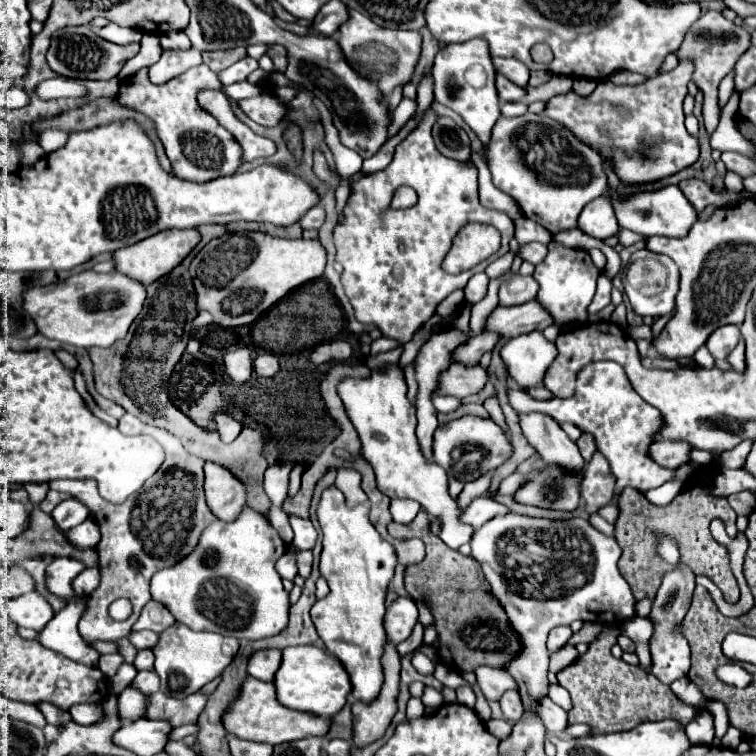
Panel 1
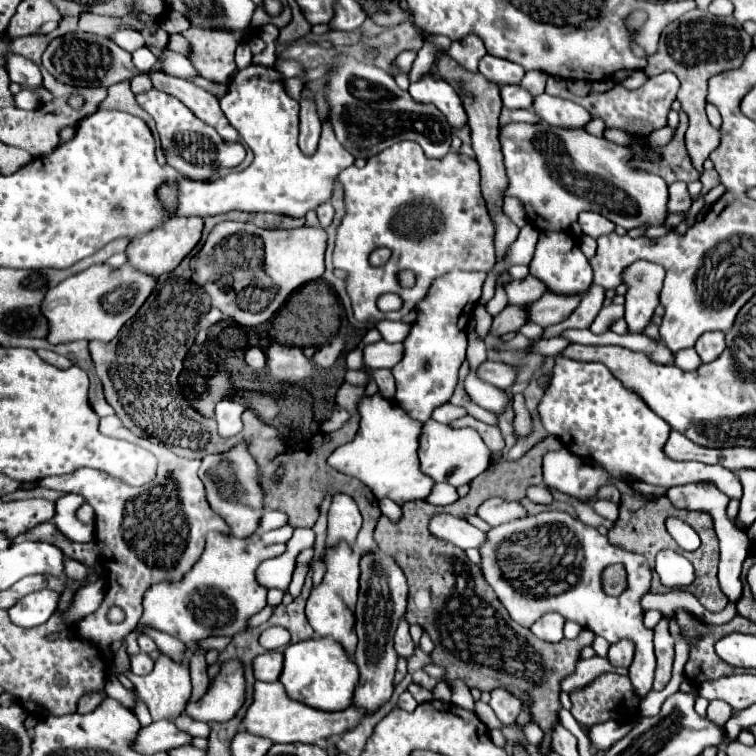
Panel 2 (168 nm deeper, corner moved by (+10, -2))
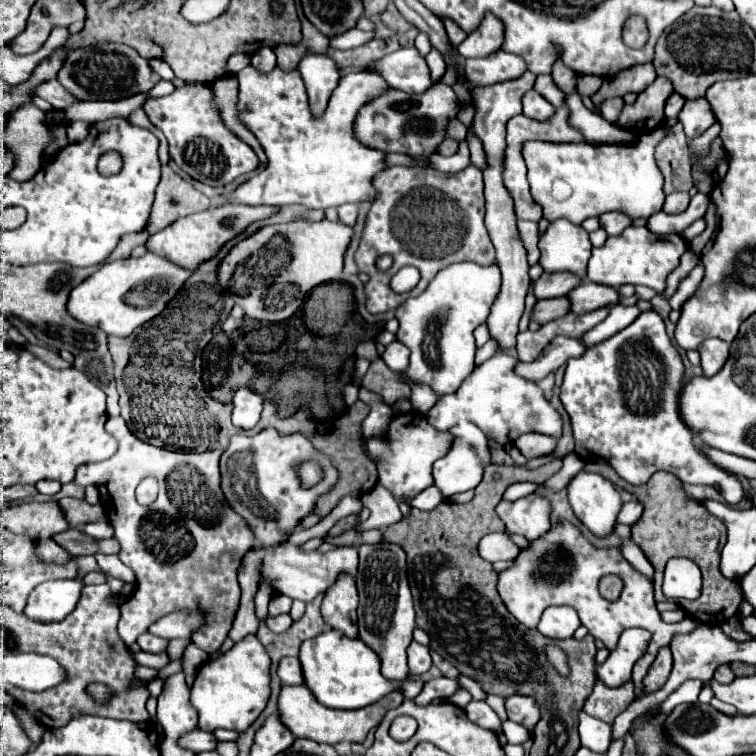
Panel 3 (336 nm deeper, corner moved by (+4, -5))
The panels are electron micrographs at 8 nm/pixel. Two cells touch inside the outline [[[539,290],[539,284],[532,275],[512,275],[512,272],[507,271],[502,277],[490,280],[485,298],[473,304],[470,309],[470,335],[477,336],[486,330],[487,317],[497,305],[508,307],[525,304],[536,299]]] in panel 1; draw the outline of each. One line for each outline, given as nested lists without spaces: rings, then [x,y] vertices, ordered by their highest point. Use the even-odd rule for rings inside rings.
[[[507,271],[502,277],[490,280],[485,298],[472,305],[468,324],[470,335],[477,336],[486,330],[487,317],[489,317],[495,308],[497,308],[497,305],[499,305],[498,290],[500,289],[501,283],[510,276],[512,276],[512,272]]]
[[[514,274],[504,279],[498,290],[500,306],[517,306],[534,300],[540,290],[539,284],[532,275]]]

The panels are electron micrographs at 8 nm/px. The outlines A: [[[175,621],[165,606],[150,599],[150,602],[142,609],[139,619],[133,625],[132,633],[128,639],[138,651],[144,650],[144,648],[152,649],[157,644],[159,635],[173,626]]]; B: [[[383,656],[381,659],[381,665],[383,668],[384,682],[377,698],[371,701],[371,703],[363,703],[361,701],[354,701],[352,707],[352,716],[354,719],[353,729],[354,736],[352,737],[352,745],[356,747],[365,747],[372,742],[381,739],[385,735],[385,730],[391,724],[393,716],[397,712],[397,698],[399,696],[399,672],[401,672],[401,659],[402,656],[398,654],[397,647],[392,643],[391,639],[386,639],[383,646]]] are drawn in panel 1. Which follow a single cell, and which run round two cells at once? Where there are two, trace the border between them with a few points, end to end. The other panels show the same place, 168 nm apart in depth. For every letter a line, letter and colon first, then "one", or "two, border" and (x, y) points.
A: two, border (132, 632), (148, 629), (158, 635)
B: one

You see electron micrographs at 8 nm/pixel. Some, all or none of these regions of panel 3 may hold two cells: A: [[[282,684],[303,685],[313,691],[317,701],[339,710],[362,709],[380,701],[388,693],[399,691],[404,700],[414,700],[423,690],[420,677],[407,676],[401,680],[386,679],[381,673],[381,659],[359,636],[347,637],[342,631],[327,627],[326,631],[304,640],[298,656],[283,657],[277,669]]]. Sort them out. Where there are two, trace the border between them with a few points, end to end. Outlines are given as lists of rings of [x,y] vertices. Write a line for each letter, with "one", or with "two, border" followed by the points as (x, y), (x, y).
A: two, border (298, 656), (302, 670), (305, 683)

